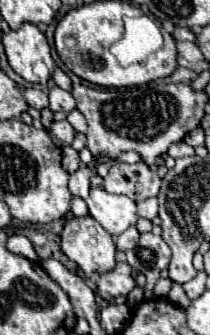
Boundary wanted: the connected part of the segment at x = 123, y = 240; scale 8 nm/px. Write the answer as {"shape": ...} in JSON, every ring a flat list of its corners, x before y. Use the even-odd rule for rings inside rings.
{"shape":[[130,226,128,230,124,230,124,232,118,236,116,246,118,246,120,250,130,250,130,248,134,248,134,246,138,244,138,238,140,238,140,232,136,230,136,226]]}

